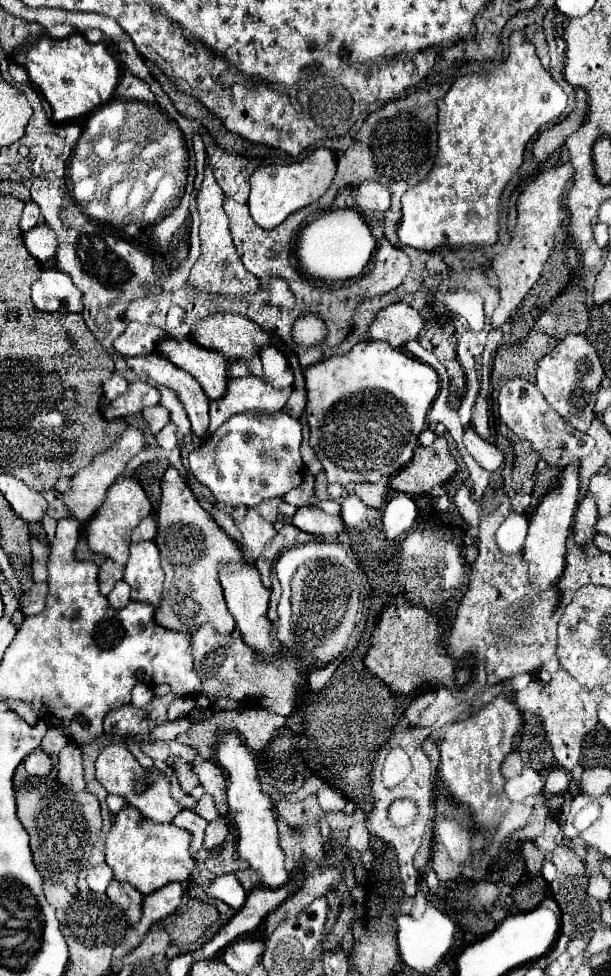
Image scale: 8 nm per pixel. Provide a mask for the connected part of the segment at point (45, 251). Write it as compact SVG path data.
M37 225L35 229L25 233L25 245L37 261L45 263L57 251L57 235L47 225Z

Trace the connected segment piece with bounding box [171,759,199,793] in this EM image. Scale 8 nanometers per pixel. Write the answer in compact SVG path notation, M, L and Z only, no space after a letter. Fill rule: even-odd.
M175 759L175 761L171 763L171 767L175 769L177 779L179 779L179 783L181 783L181 789L183 789L185 793L191 793L191 791L199 785L197 775L193 773L193 765L187 763L185 759Z

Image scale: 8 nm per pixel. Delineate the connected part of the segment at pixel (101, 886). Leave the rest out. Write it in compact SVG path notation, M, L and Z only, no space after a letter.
M99 863L87 871L87 883L97 893L105 893L111 879L113 879L113 873L107 863Z

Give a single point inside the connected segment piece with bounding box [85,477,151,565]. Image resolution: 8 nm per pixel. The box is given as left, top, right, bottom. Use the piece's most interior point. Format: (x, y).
(109, 532)

